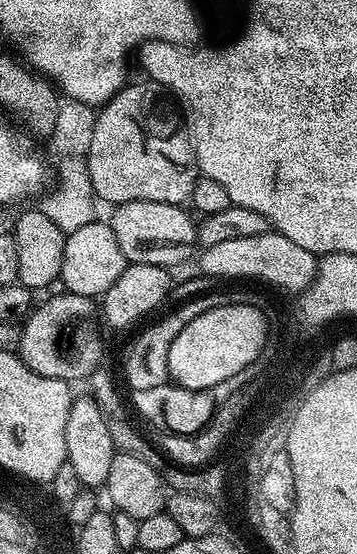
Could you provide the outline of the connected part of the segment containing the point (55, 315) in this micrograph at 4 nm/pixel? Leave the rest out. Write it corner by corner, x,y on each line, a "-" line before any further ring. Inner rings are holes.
64,293
46,297
46,302
36,307
20,327
19,356
39,376
51,376
70,384
76,378
88,379
98,369
101,342
93,330
77,330
77,318
88,312
90,303
78,294

